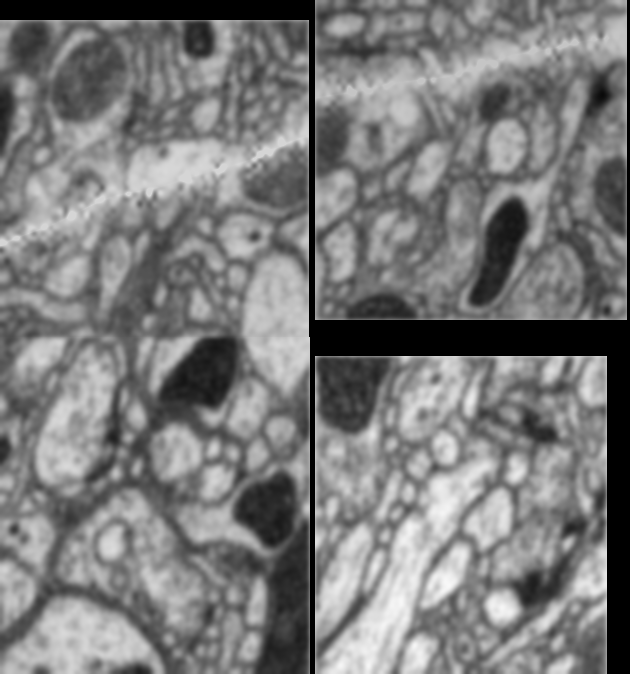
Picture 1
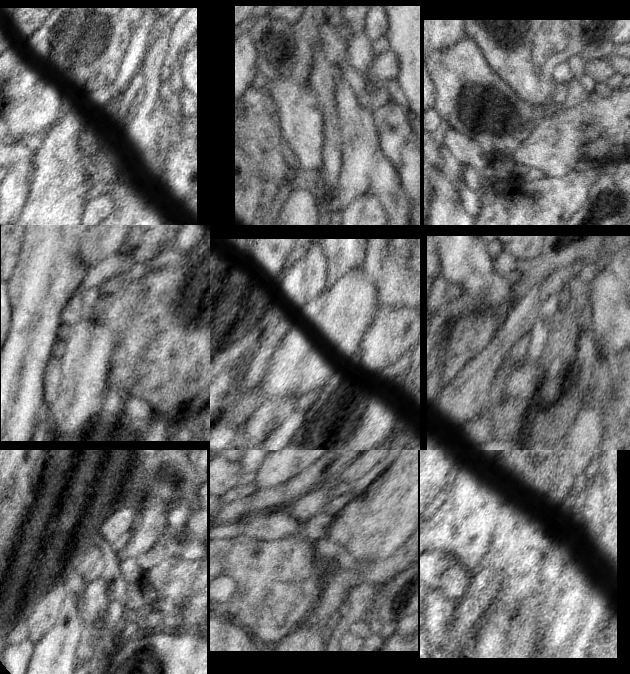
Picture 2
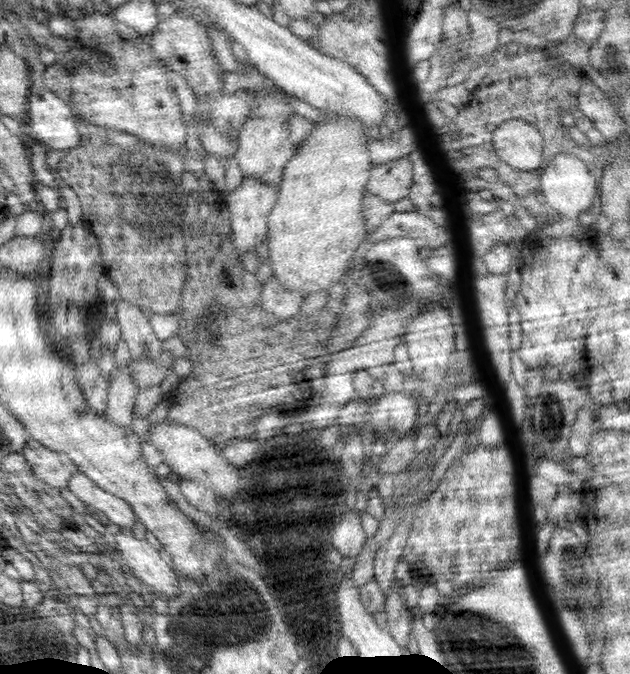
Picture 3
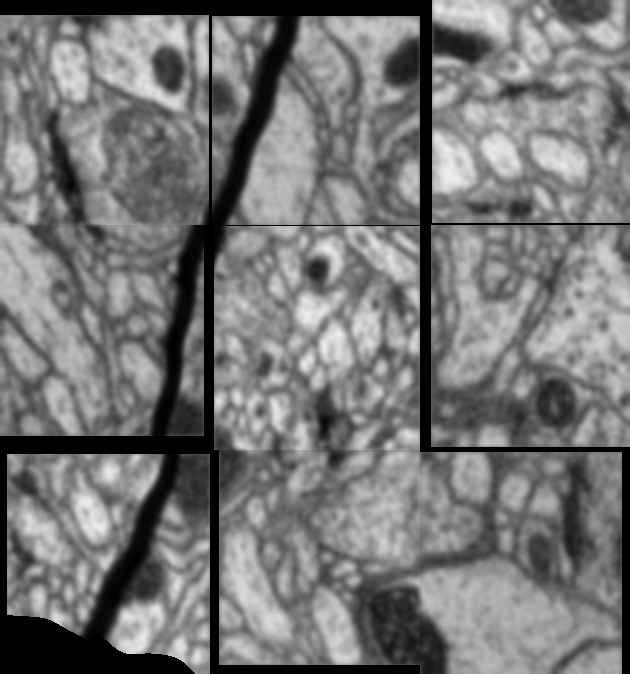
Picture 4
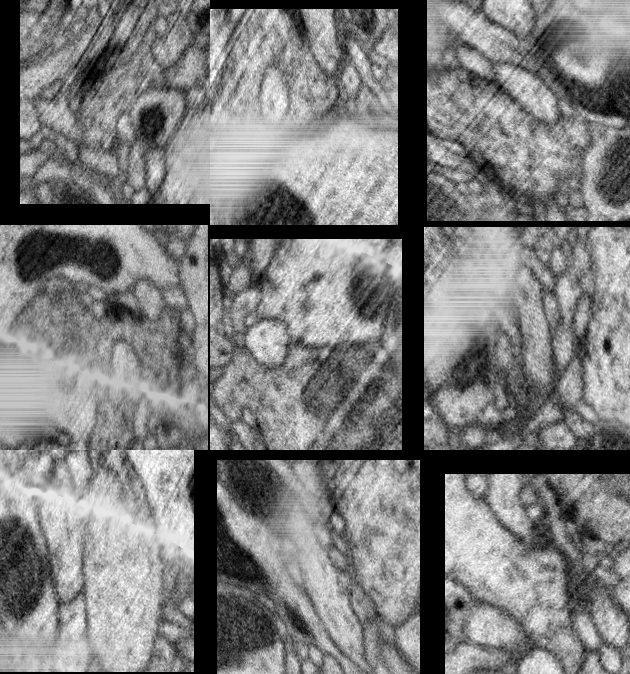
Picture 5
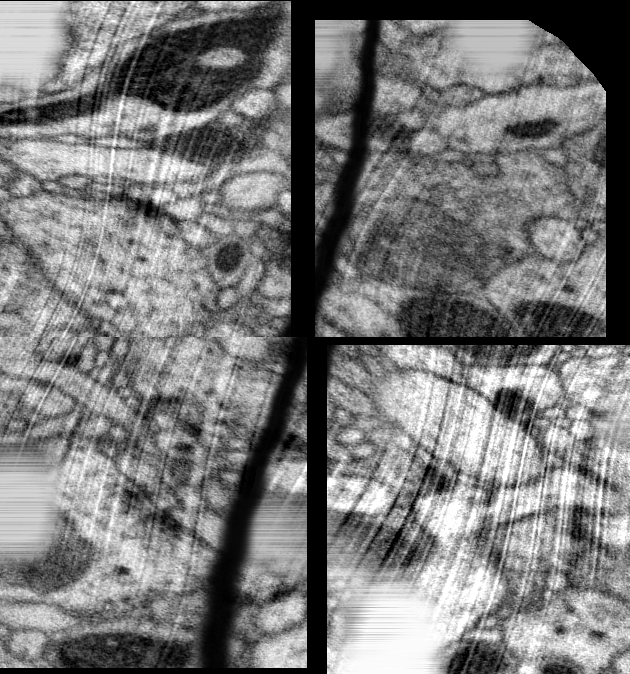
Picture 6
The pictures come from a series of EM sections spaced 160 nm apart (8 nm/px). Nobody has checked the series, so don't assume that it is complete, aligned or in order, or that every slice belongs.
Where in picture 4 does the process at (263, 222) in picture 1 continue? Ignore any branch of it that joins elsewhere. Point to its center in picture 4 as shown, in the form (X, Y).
(347, 203)

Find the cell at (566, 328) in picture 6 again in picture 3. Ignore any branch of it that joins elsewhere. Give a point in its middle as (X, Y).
(129, 100)

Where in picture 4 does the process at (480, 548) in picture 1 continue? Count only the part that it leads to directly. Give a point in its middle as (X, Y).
(26, 363)

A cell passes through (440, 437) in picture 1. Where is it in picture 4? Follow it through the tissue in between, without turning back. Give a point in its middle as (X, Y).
(120, 299)

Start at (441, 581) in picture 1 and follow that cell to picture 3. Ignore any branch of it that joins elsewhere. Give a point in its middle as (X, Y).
(113, 510)

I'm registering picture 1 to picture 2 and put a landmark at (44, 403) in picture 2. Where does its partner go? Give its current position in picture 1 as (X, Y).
(369, 587)

